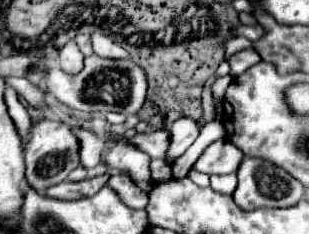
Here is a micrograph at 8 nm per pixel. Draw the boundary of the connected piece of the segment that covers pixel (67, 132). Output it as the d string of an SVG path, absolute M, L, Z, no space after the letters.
M42 119L32 125L30 141L26 143L26 181L36 191L46 191L52 185L66 181L68 173L80 165L80 141L72 129L54 119Z

